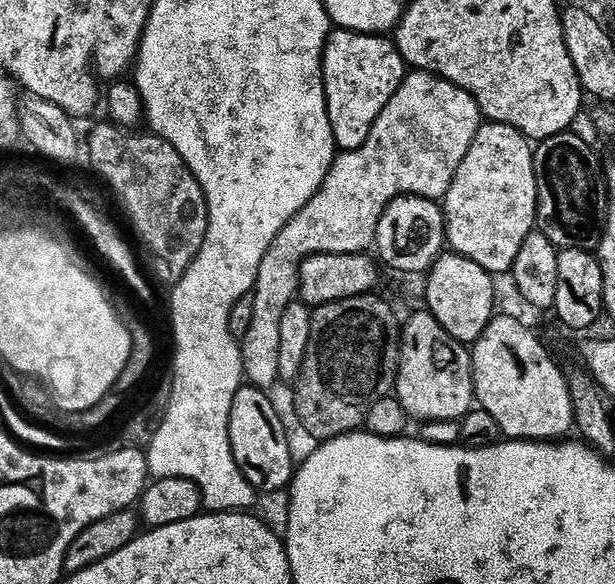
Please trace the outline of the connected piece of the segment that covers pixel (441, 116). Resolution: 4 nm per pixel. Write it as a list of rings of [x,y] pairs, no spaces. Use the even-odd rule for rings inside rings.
[[[412,70],[405,75],[404,80],[397,87],[397,92],[392,95],[388,105],[381,111],[380,116],[373,122],[372,132],[365,140],[365,144],[358,149],[352,151],[341,151],[337,155],[335,162],[330,166],[330,170],[326,174],[326,178],[322,182],[320,189],[310,202],[306,202],[306,206],[302,206],[294,218],[290,218],[290,222],[286,222],[286,226],[282,226],[280,233],[274,238],[274,242],[268,247],[267,254],[262,258],[262,266],[258,266],[258,274],[256,275],[256,287],[252,289],[250,295],[254,302],[254,318],[250,321],[250,330],[246,330],[246,334],[242,338],[242,347],[240,353],[244,359],[245,377],[255,387],[268,390],[276,381],[280,380],[280,371],[278,370],[278,326],[282,322],[282,314],[288,309],[288,305],[293,303],[298,296],[298,287],[300,282],[300,266],[309,256],[317,256],[325,252],[326,254],[364,254],[375,245],[376,242],[376,226],[380,221],[380,215],[384,212],[384,207],[391,201],[397,200],[400,196],[421,196],[427,200],[439,201],[445,193],[448,192],[449,185],[452,184],[452,178],[462,158],[466,154],[466,150],[470,150],[470,146],[474,142],[476,132],[480,129],[482,123],[482,113],[478,102],[469,92],[462,90],[458,85],[443,80],[440,76],[433,76],[430,72],[421,72]]]

